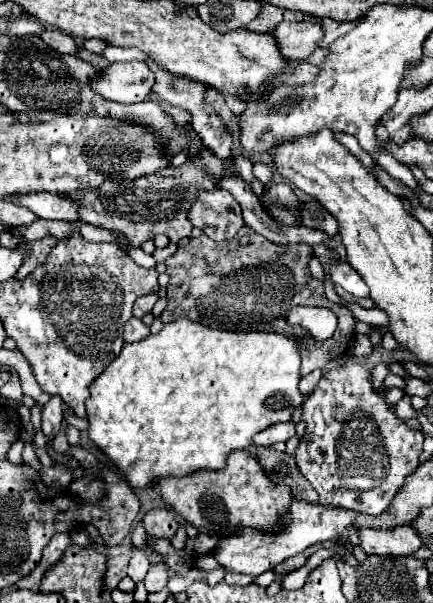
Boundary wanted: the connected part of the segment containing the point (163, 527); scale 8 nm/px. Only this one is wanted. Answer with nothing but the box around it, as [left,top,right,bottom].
[144,507,178,539]

